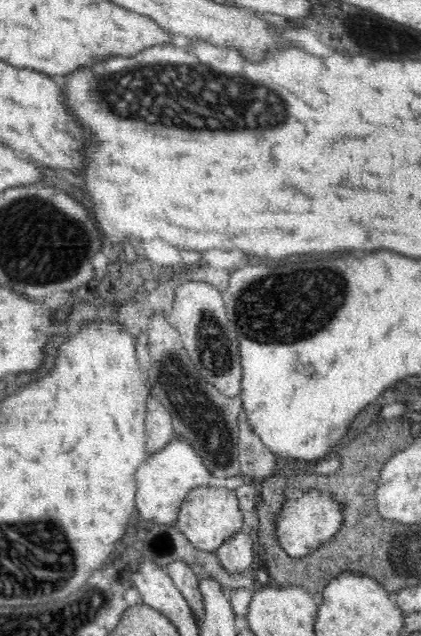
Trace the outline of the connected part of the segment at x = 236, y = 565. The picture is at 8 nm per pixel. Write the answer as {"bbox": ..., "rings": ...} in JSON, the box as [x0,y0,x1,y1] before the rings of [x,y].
{"bbox":[217,530,253,572],"rings":[[[239,530],[217,548],[220,564],[227,572],[247,571],[253,564],[253,534]]]}

